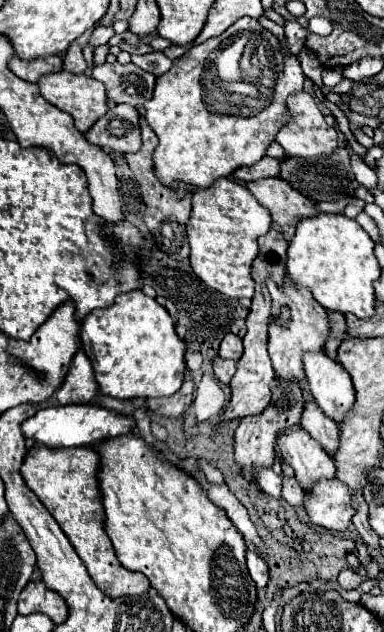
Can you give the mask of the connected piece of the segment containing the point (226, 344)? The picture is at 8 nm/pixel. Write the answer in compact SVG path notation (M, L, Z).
M225 334L225 338L221 340L221 348L219 348L219 356L223 358L231 358L231 360L239 360L243 354L243 344L241 338L235 334Z

